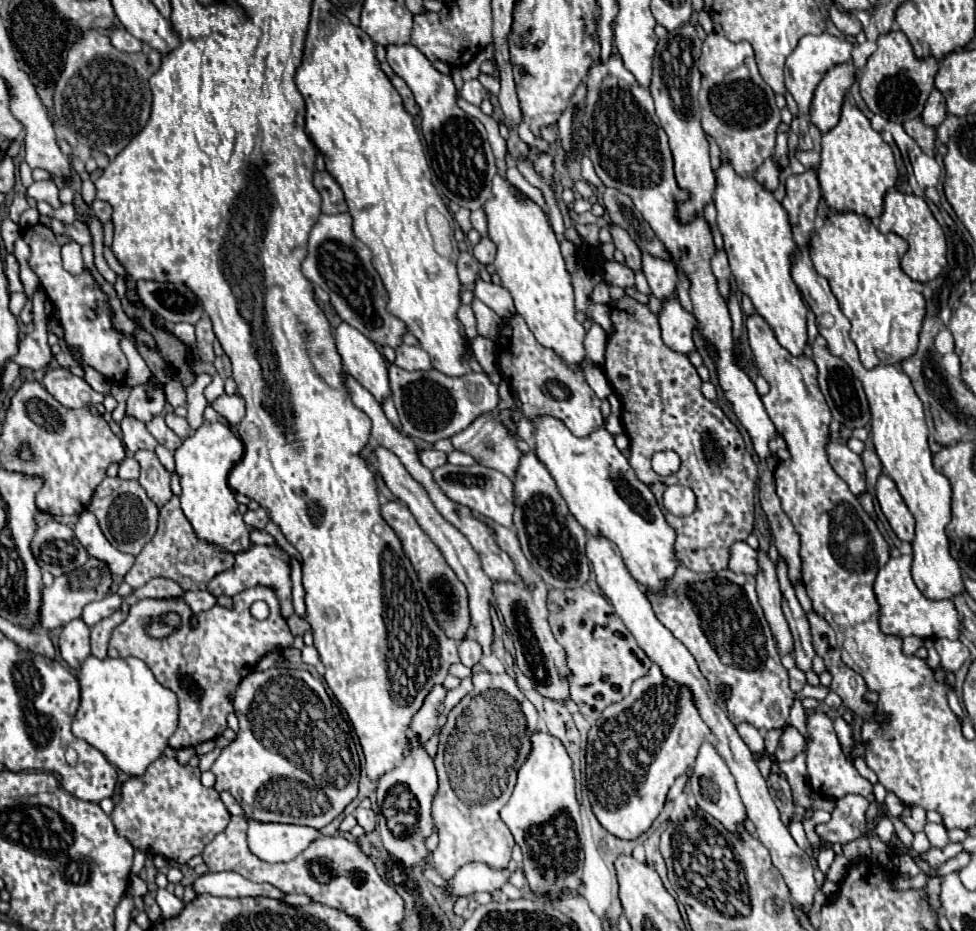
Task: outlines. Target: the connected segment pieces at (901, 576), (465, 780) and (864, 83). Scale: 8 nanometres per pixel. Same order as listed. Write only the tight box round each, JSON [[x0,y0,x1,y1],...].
[[874,555,960,639],[434,673,538,879],[860,31,938,123]]

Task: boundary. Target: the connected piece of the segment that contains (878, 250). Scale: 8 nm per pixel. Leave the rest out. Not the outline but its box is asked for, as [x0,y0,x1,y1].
[812,211,926,369]

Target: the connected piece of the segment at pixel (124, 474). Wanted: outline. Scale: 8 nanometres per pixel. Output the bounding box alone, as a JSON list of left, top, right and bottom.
[118,457,140,479]

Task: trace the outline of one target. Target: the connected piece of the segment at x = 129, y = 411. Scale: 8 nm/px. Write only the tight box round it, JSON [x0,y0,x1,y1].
[126,383,166,423]

